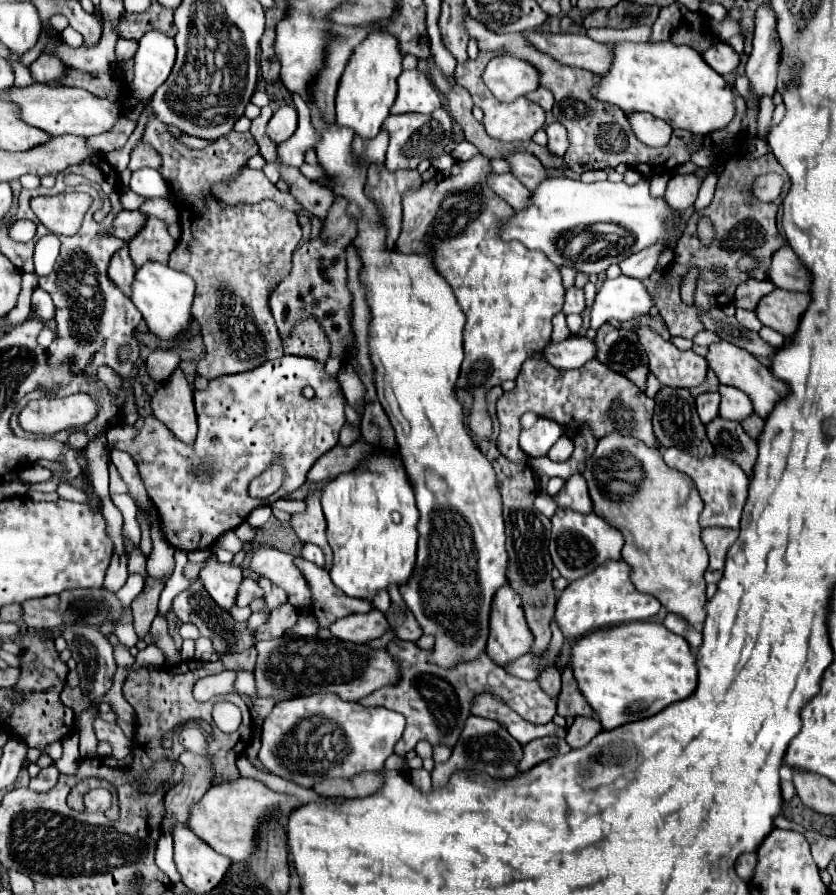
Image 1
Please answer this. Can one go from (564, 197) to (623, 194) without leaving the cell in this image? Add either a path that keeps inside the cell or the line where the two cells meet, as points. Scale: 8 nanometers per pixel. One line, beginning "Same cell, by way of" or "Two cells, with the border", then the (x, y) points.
Same cell, by way of (593, 202)

